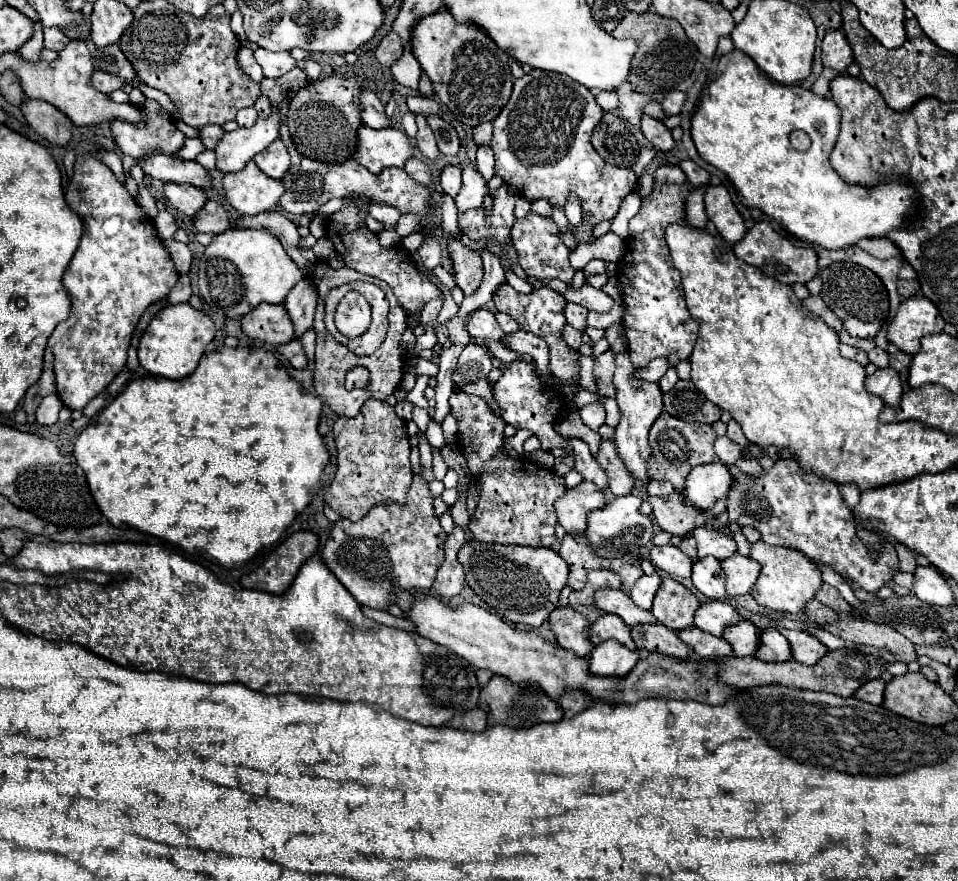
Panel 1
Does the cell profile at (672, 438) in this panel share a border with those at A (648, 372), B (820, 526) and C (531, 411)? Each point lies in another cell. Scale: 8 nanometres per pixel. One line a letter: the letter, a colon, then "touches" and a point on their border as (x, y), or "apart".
A: apart
B: apart
C: apart

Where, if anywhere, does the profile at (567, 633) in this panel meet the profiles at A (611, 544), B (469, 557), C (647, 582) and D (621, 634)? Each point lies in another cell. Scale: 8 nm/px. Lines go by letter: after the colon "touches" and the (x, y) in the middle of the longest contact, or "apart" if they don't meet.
A: apart
B: touches (550, 612)
C: apart
D: touches (589, 635)

